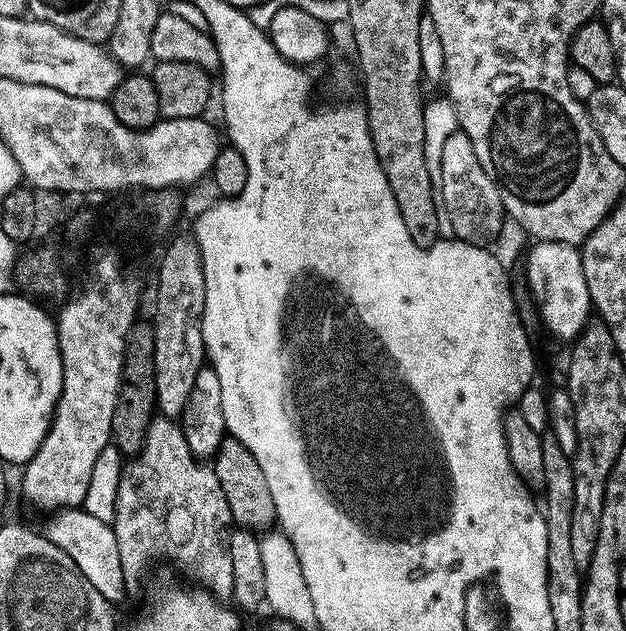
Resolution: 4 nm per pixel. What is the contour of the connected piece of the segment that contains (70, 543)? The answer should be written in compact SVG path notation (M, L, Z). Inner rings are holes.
M66 507L50 517L53 518L43 526L45 538L71 555L75 567L83 571L83 576L91 583L91 587L95 587L95 591L99 591L99 595L103 595L103 599L120 603L125 597L127 578L119 559L119 539L115 539L112 524L103 519L95 519L95 515L83 507Z

